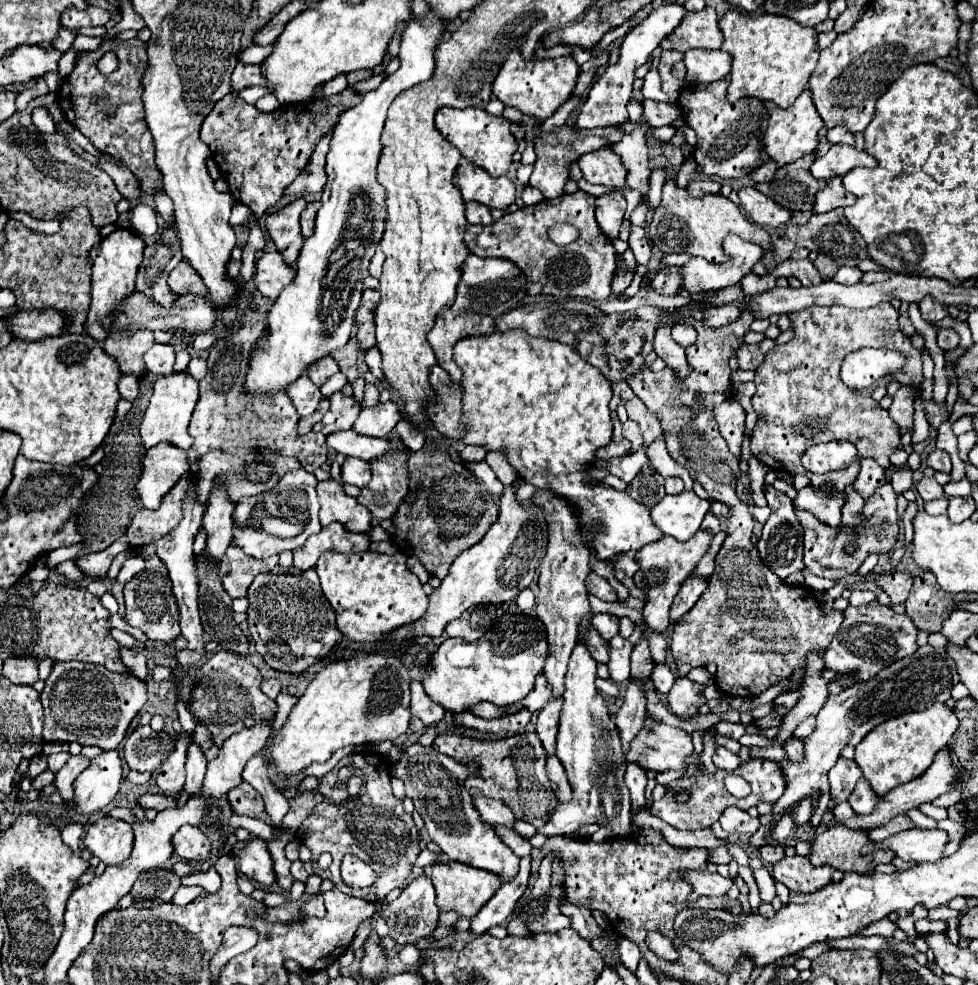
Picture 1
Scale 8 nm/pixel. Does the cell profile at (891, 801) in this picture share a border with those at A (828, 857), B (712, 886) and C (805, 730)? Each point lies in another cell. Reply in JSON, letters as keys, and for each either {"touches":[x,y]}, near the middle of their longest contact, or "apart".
{"A":{"touches":[852,828]},"B":"apart","C":"apart"}

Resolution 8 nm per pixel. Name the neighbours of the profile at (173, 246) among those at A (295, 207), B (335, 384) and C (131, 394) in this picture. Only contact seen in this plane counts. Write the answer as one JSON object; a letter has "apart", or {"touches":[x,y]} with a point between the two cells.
{"A":"apart","B":"apart","C":"apart"}

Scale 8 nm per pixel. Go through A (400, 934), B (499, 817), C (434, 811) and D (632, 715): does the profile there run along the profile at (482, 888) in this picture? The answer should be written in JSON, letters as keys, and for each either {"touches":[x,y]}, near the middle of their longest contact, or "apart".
{"A":{"touches":[435,892]},"B":"apart","C":{"touches":[478,868]},"D":"apart"}

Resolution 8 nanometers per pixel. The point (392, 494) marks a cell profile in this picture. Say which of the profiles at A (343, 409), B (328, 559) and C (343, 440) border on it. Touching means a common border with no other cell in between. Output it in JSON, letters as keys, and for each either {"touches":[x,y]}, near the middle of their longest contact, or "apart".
{"A":"apart","B":"apart","C":{"touches":[380,455]}}

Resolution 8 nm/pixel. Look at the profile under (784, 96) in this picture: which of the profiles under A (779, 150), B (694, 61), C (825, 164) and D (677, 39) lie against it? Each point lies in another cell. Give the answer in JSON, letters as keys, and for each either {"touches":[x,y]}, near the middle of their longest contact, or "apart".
{"A":{"touches":[781,106]},"B":{"touches":[731,59]},"C":"apart","D":{"touches":[721,32]}}

